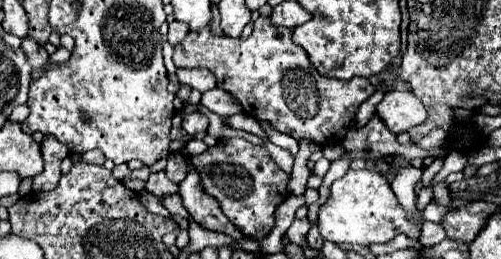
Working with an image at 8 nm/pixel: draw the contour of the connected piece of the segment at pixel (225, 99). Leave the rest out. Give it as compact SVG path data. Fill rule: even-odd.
M212 88L212 90L204 92L200 104L204 104L208 110L212 110L214 114L218 114L222 118L242 112L242 108L238 106L238 100L232 94L226 94L222 88Z

